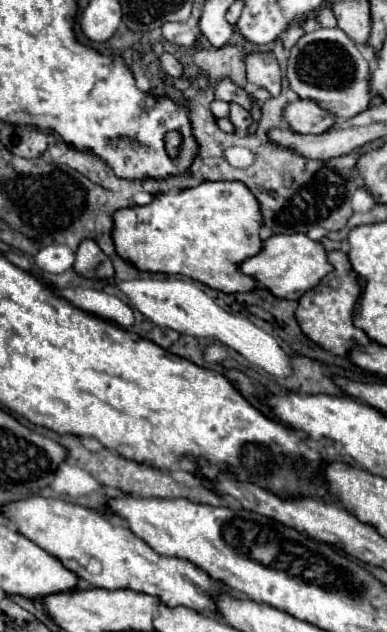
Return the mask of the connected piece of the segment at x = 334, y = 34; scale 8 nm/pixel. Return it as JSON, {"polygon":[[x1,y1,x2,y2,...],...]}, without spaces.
{"polygon":[[319,28,303,34,289,52,289,88,303,100,313,100,337,120,347,120,369,108,369,64,341,28]]}

